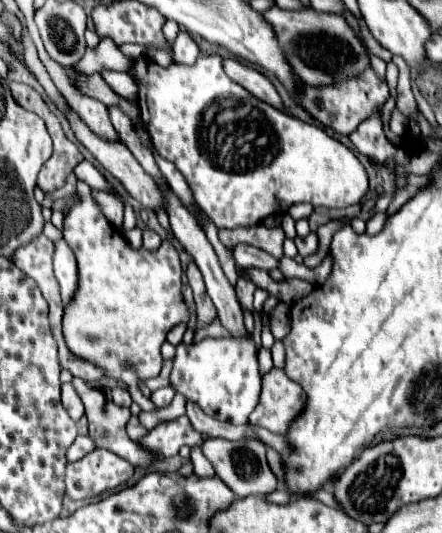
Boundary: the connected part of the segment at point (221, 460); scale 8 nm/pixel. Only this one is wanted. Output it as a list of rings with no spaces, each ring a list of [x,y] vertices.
[[[206,439],[202,443],[202,451],[208,457],[208,461],[214,465],[216,475],[240,497],[248,495],[266,495],[272,493],[278,487],[278,479],[272,473],[268,459],[266,459],[266,445],[256,439],[240,439],[240,441],[228,441],[228,439]]]

